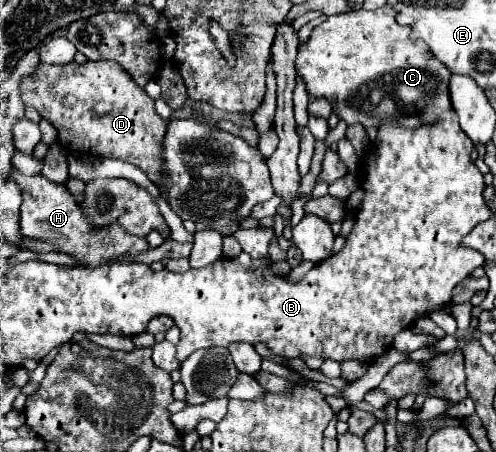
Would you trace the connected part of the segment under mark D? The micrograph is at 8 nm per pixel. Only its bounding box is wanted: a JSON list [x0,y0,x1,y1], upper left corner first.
[20,61,166,183]

